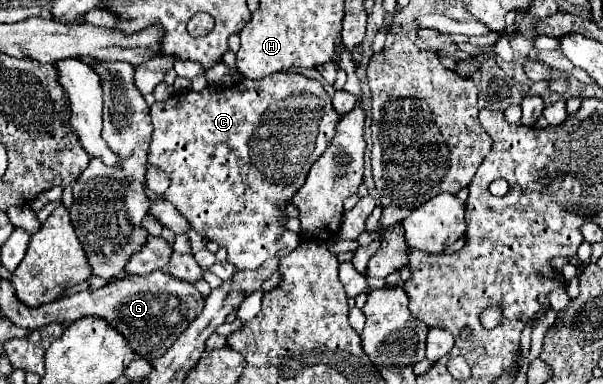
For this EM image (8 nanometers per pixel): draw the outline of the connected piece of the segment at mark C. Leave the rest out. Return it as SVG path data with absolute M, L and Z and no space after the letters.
M273 72L261 80L243 78L229 88L207 86L201 92L189 90L165 102L155 102L151 120L155 130L149 146L149 164L159 166L171 178L165 198L189 220L197 234L227 248L227 260L237 270L257 270L267 258L283 258L299 246L301 240L285 230L279 220L285 216L281 212L283 206L301 188L309 168L335 136L339 114L333 110L321 82L295 72Z

